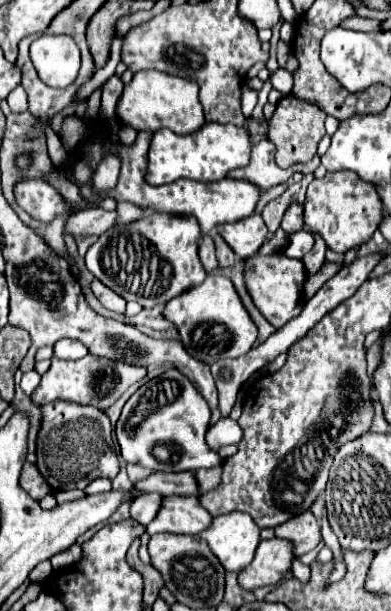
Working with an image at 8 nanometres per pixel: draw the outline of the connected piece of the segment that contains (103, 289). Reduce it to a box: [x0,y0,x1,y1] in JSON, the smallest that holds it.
[93,280,125,314]

